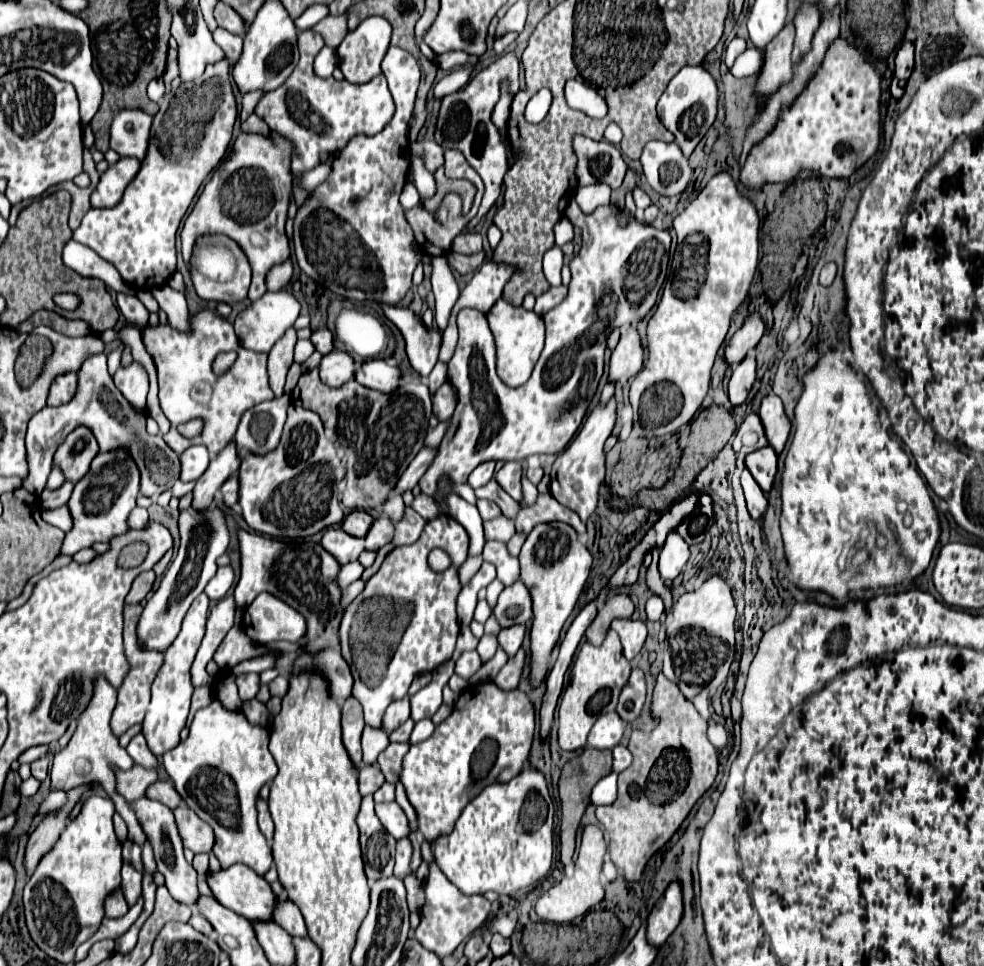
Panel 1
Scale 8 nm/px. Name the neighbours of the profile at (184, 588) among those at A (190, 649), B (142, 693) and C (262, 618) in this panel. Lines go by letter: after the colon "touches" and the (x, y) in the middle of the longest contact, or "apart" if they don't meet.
A: touches (182, 621)
B: touches (137, 637)
C: apart

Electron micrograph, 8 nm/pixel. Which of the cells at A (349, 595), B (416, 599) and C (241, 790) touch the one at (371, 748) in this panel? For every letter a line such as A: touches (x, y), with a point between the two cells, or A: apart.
A: apart
B: touches (373, 727)
C: apart

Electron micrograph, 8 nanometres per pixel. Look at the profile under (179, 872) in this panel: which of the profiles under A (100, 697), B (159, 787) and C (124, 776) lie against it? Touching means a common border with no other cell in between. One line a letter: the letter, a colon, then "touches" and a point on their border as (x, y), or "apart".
A: touches (137, 821)
B: touches (159, 801)
C: touches (138, 799)

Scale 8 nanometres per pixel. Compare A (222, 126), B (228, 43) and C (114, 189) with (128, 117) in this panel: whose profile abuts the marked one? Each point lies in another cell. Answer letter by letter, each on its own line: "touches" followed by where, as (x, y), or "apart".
A: touches (148, 139)
B: apart
C: touches (131, 157)

